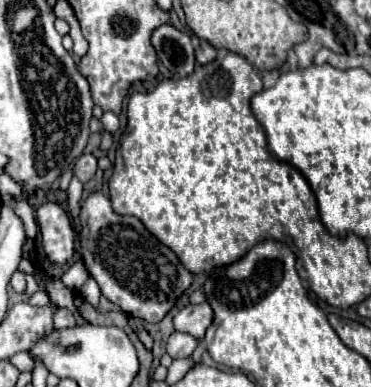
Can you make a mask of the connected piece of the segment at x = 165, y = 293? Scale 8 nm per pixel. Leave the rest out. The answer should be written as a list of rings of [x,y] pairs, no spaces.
[[[100,191],[80,205],[80,253],[82,261],[100,285],[102,295],[124,313],[158,323],[190,287],[192,273],[182,267],[178,257],[162,245],[136,217],[114,213],[110,199]]]

